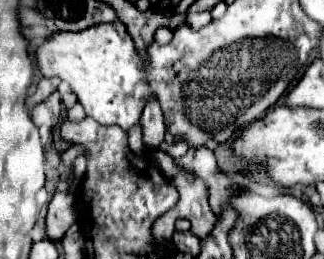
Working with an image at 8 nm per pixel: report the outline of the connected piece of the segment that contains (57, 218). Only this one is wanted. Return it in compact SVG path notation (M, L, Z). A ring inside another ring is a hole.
M57 190L47 212L47 234L53 242L63 240L65 232L73 226L77 220L77 208L73 202L73 196L65 190Z

